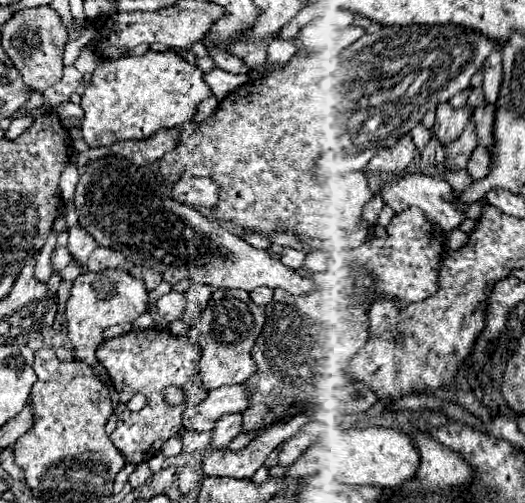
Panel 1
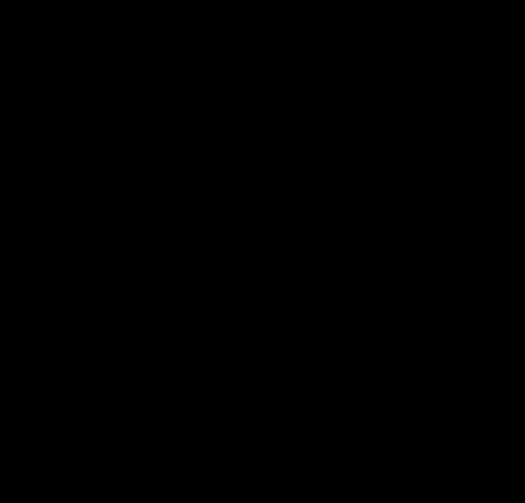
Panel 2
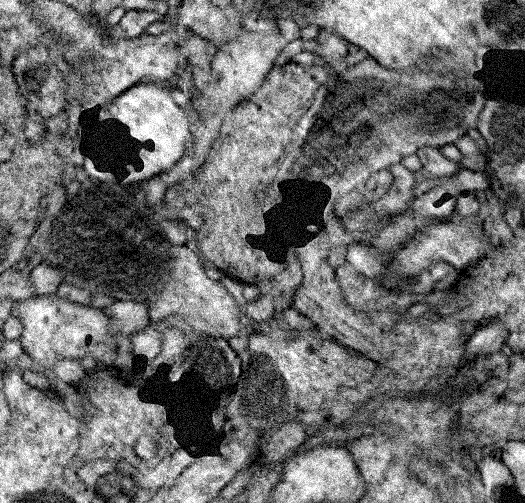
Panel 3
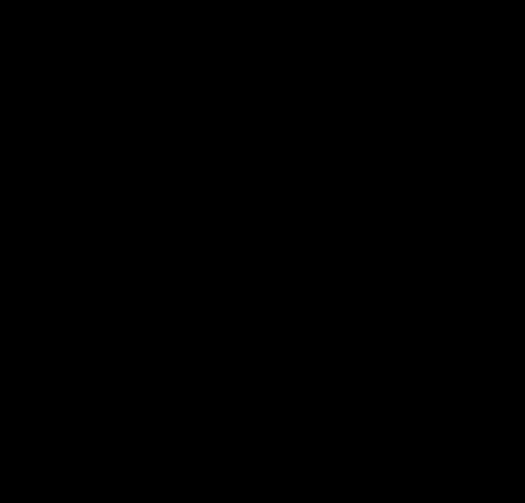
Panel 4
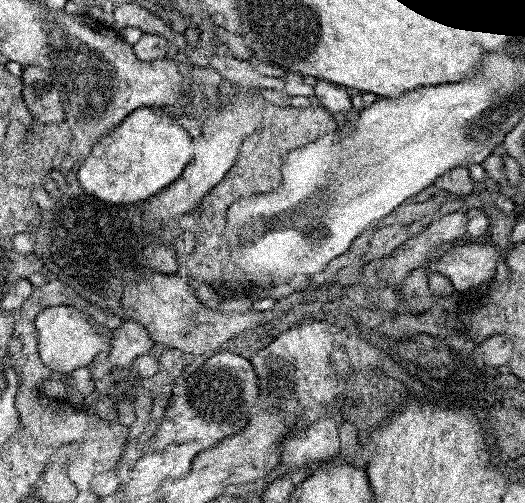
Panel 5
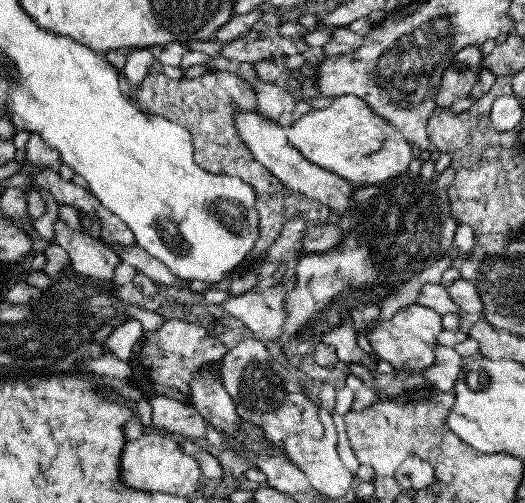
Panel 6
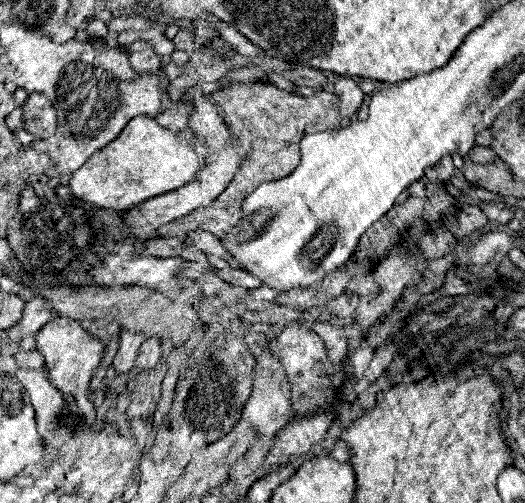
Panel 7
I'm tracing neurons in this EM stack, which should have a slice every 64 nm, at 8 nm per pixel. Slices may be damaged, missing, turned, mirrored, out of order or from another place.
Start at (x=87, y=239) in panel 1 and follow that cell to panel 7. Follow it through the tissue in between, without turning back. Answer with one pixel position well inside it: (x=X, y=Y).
(x=33, y=316)

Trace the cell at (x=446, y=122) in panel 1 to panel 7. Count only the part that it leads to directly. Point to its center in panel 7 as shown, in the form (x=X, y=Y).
(x=442, y=171)

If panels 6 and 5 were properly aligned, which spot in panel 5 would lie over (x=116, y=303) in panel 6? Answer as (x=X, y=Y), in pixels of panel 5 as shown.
(x=367, y=311)

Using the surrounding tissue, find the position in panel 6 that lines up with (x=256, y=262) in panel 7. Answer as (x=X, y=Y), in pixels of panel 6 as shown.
(x=237, y=264)

